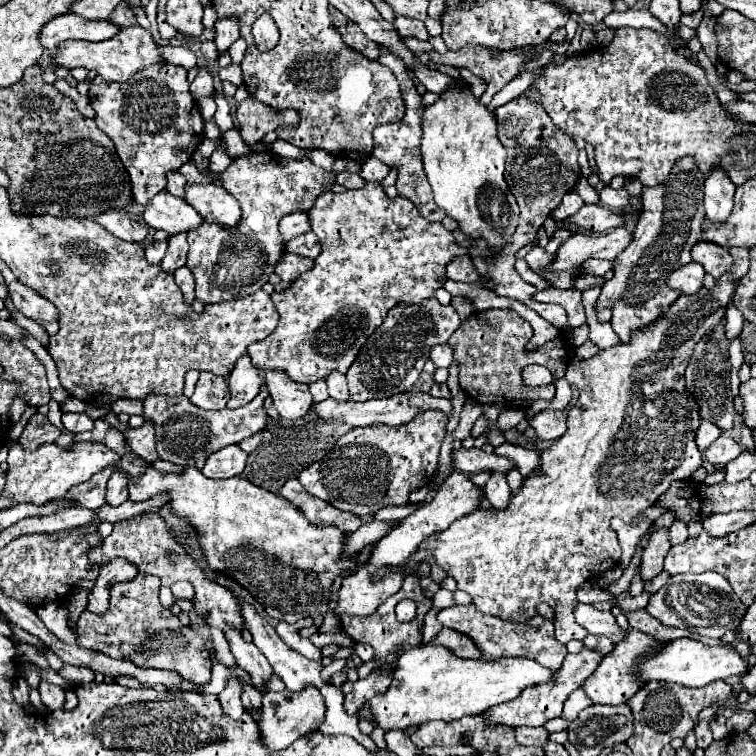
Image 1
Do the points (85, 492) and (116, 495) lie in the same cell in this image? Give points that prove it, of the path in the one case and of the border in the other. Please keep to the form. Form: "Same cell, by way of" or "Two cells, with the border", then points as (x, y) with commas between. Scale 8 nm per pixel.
Two cells, with the border (105, 502), (107, 482), (109, 481), (109, 478), (112, 476), (112, 473), (116, 469)

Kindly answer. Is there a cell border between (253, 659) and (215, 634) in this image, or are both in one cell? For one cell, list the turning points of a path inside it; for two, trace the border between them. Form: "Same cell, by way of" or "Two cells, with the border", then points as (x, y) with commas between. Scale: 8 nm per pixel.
Two cells, with the border (223, 630), (224, 635), (228, 640), (231, 652), (234, 654), (235, 662), (239, 666)

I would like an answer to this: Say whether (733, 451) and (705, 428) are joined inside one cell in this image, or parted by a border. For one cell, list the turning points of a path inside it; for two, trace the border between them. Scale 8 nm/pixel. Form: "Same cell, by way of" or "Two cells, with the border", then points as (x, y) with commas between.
Two cells, with the border (703, 455), (705, 450), (724, 433)

